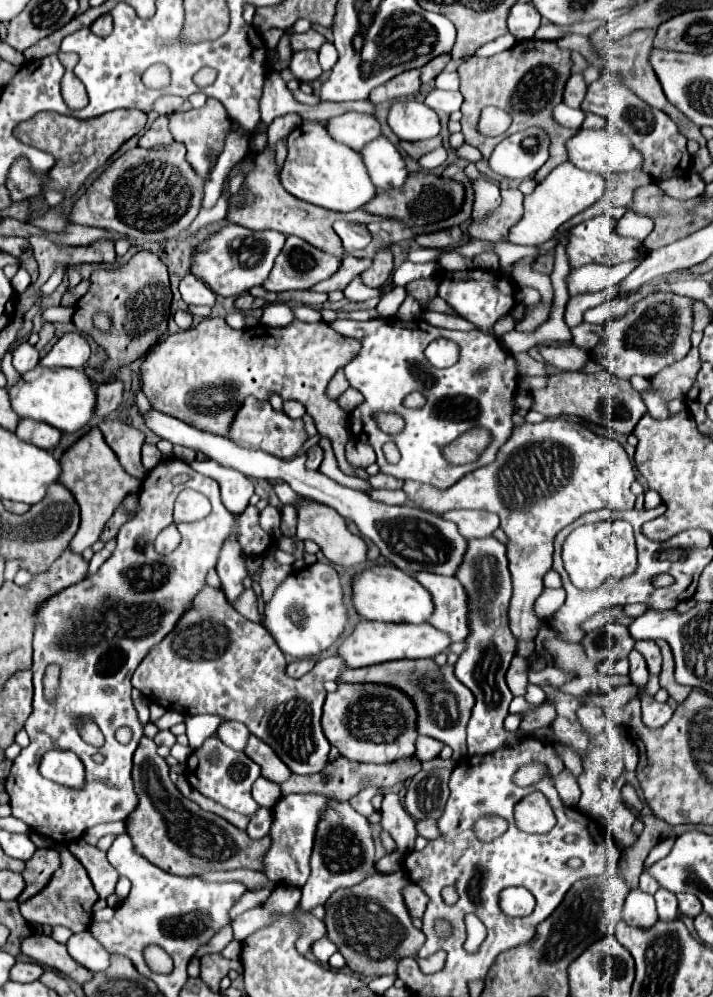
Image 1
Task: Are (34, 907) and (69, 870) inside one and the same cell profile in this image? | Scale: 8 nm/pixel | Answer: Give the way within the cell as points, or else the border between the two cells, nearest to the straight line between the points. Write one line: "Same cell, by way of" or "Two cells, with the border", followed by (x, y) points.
Same cell, by way of (53, 888)

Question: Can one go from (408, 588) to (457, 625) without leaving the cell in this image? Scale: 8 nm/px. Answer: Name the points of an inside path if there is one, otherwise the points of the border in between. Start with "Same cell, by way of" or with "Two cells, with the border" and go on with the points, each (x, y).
Two cells, with the border (411, 575), (431, 595), (434, 610), (432, 611), (430, 618), (427, 620), (427, 623)

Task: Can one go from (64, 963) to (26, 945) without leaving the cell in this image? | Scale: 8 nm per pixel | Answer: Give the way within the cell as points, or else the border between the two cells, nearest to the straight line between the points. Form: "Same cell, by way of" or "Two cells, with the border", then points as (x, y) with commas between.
Same cell, by way of (45, 952)

